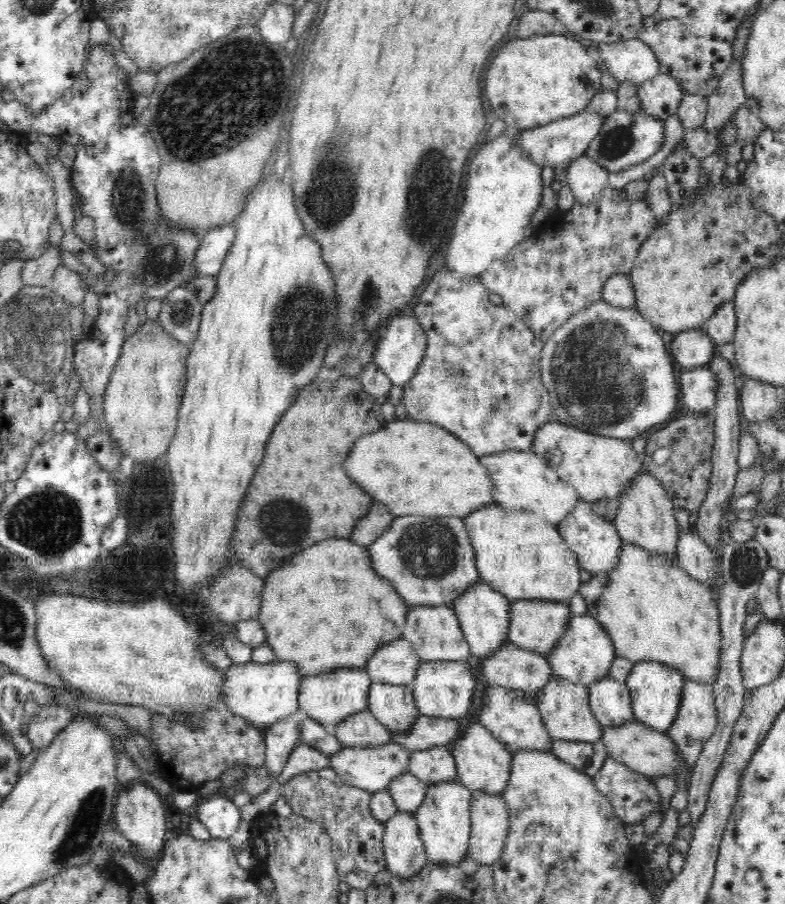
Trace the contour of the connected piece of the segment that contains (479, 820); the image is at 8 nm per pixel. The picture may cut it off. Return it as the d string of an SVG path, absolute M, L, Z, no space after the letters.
M473 791L470 800L471 838L468 858L482 865L496 863L509 834L509 814L501 794Z

